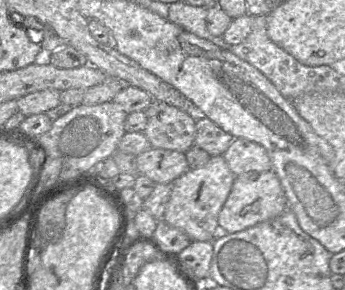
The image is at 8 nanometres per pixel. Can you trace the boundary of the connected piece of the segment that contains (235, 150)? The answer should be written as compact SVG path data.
M235 138L222 156L235 176L261 173L271 168L266 149L245 138Z

